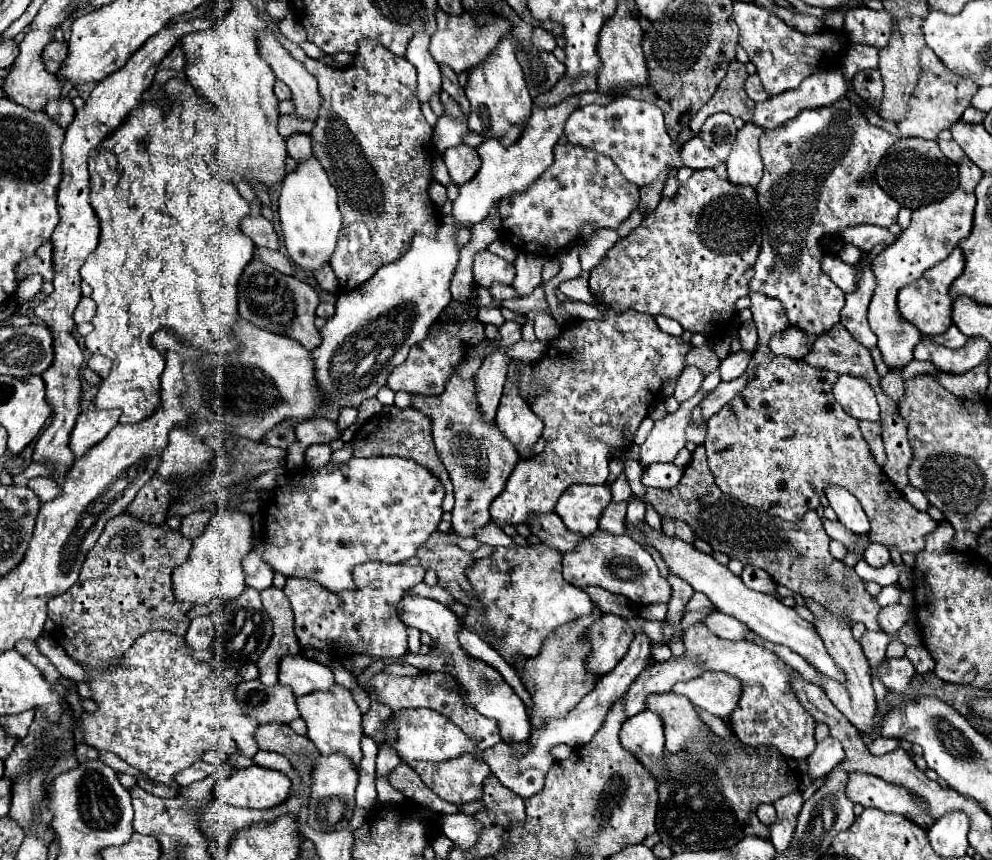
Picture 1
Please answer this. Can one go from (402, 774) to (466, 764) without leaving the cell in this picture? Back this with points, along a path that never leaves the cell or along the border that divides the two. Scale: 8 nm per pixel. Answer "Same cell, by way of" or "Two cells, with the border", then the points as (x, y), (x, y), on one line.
Two cells, with the border (410, 764), (415, 773), (421, 778), (421, 781), (435, 795), (460, 806)

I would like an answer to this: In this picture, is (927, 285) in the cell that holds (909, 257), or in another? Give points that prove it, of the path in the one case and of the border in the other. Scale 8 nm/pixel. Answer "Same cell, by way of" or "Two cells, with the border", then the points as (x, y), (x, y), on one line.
Two cells, with the border (904, 317), (901, 315), (897, 305), (899, 291), (905, 285), (922, 277), (927, 269), (931, 269), (937, 263), (944, 261), (953, 252)

